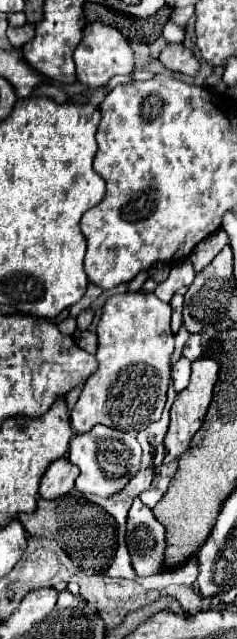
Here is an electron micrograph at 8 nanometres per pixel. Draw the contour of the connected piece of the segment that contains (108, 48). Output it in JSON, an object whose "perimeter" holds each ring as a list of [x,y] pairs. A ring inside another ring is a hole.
{"perimeter":[[[93,22],[85,26],[83,38],[73,54],[75,66],[77,66],[77,82],[87,88],[99,88],[103,86],[111,76],[115,74],[131,74],[133,72],[133,50],[129,42],[121,36],[121,32],[113,26]]]}

